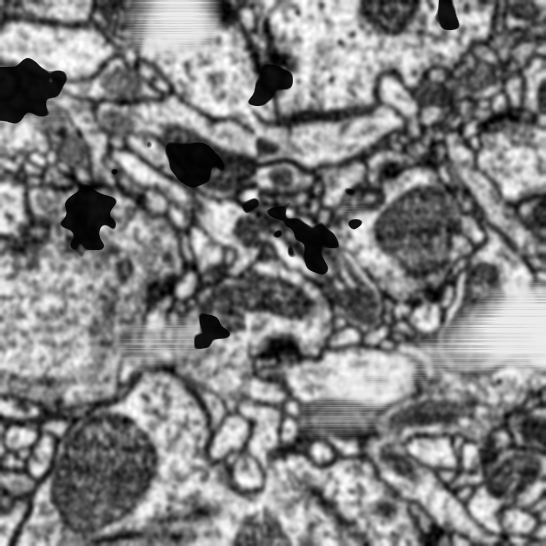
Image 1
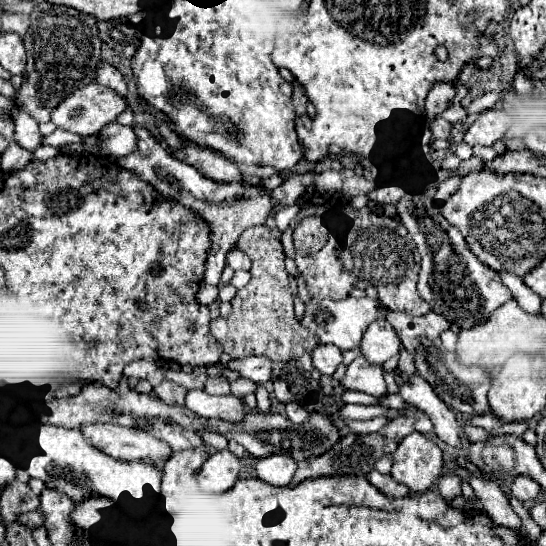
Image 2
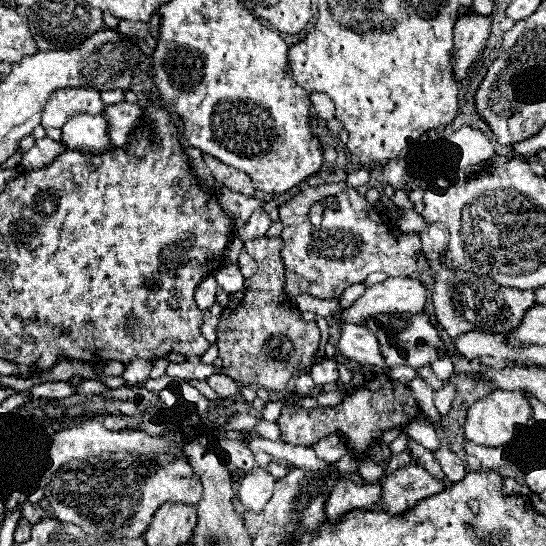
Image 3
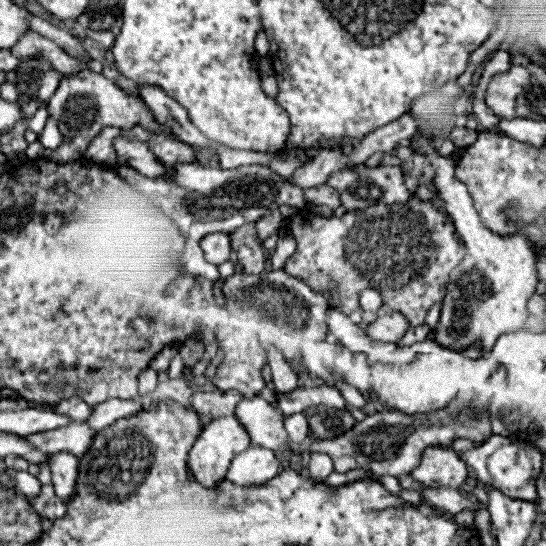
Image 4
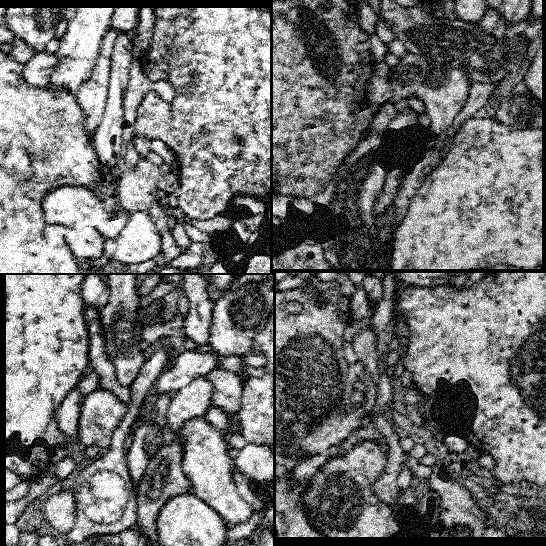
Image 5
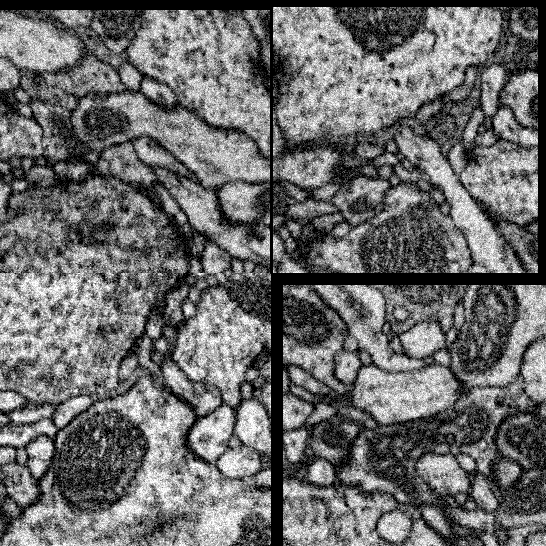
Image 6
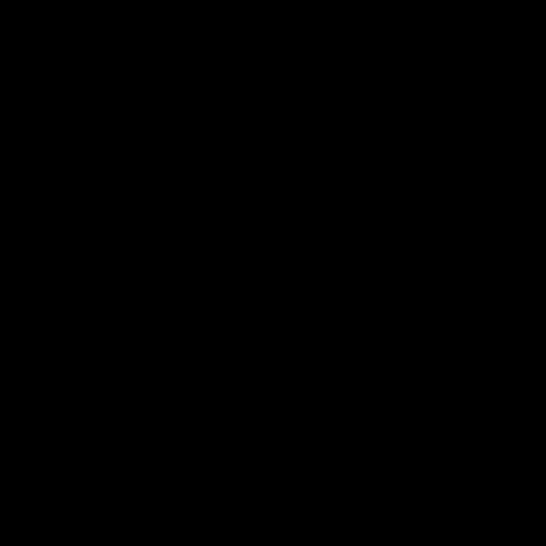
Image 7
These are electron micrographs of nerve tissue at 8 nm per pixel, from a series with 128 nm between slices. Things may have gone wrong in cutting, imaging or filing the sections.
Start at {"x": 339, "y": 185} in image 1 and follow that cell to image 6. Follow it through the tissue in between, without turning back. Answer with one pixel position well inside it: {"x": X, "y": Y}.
{"x": 370, "y": 190}

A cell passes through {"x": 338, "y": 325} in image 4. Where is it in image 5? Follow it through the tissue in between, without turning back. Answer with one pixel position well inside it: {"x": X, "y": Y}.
{"x": 193, "y": 401}

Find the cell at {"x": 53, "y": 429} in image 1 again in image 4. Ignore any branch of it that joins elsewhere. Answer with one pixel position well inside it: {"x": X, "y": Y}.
{"x": 104, "y": 414}

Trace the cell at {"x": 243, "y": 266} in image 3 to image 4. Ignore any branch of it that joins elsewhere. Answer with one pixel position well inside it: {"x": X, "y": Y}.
{"x": 217, "y": 247}

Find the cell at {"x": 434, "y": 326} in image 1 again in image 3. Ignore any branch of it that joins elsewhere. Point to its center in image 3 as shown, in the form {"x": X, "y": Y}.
{"x": 358, "y": 344}

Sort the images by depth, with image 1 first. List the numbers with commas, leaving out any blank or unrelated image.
1, 6, 4, 5, 2, 3

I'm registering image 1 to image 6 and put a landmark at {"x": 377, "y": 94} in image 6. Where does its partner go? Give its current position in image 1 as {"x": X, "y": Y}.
{"x": 386, "y": 78}

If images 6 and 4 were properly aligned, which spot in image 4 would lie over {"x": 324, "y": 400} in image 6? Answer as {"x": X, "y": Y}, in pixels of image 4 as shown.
{"x": 331, "y": 392}

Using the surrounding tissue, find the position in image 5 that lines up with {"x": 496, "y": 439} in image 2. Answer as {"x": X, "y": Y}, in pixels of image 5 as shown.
{"x": 125, "y": 497}

